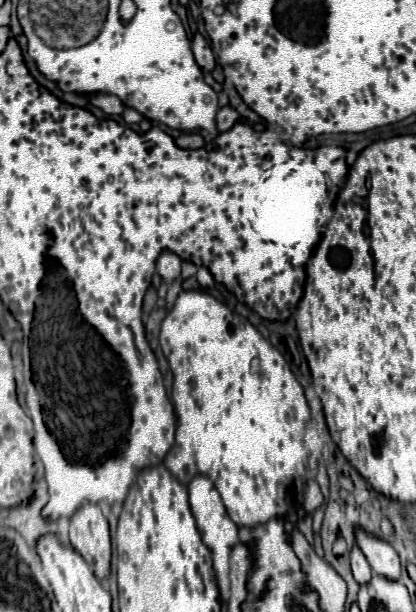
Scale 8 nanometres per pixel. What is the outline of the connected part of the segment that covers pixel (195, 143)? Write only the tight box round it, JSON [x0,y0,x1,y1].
[176,134,204,148]

